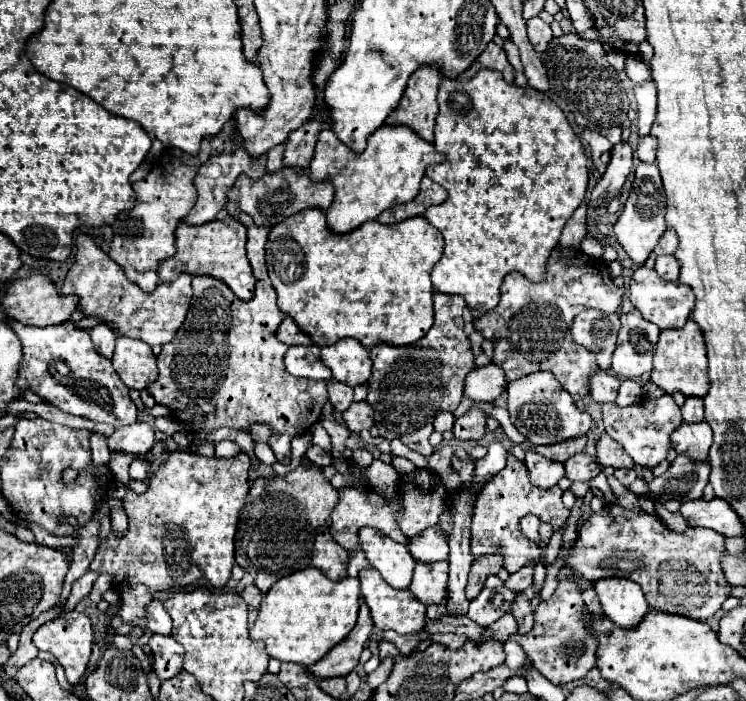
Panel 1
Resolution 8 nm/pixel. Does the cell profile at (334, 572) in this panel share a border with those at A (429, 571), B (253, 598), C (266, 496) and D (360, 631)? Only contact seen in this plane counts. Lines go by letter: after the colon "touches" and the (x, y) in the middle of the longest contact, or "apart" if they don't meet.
A: apart
B: apart
C: touches (314, 543)
D: apart

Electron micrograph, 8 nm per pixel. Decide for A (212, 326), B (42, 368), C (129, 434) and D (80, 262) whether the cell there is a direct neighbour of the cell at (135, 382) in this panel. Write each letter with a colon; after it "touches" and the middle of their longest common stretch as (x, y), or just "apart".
A: touches (157, 371)
B: touches (119, 375)
C: apart
D: touches (135, 338)

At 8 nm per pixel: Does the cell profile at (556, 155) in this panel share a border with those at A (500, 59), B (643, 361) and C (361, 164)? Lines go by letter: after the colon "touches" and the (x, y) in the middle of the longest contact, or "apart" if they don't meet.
A: touches (489, 69)
B: apart
C: touches (438, 163)

